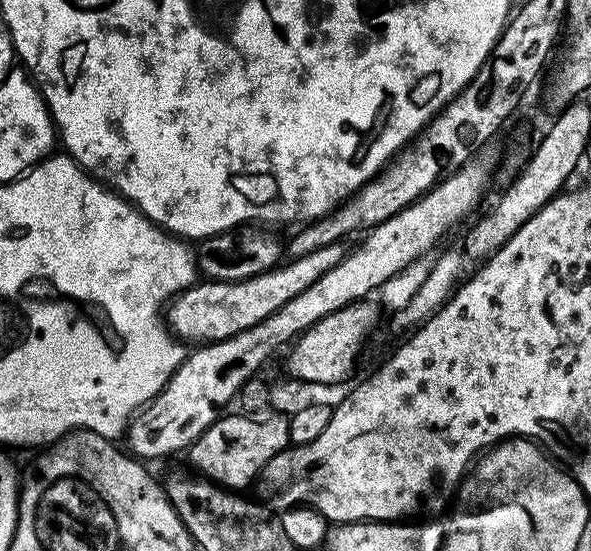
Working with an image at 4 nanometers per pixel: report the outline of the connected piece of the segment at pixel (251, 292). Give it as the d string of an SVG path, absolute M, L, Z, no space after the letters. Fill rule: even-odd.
M340 242L329 244L308 252L298 260L282 262L270 271L239 281L215 279L194 282L193 286L186 287L164 308L163 318L169 330L189 345L208 345L221 339L230 339L232 335L259 325L276 313L279 305L287 305L291 297L303 293L307 285L315 285L315 281L319 281L319 277L323 277L327 269L335 269L343 254L341 246Z

